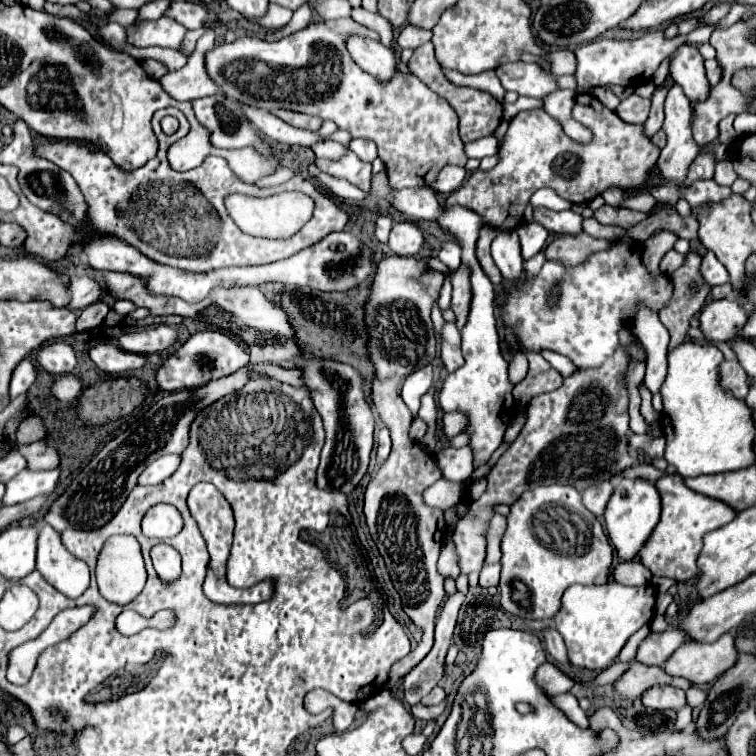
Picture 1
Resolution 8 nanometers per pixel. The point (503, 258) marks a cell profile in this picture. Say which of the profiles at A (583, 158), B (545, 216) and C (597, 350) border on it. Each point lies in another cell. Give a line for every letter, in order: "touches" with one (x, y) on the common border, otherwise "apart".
A: touches (507, 229)
B: apart
C: touches (512, 282)

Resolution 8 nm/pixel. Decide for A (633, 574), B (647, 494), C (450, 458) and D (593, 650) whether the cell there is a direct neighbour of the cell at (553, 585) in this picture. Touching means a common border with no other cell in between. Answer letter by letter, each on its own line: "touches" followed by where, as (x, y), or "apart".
A: touches (611, 569)
B: touches (609, 539)
C: apart
D: touches (576, 584)

